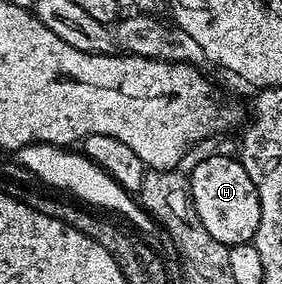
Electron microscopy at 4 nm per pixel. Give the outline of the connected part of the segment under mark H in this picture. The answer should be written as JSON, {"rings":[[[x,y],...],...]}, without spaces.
{"rings":[[[208,156],[198,161],[190,171],[190,187],[194,210],[198,210],[202,226],[206,226],[206,231],[218,238],[218,242],[231,246],[255,241],[260,217],[258,190],[254,190],[254,182],[250,182],[250,174],[246,174],[239,159]]]}

